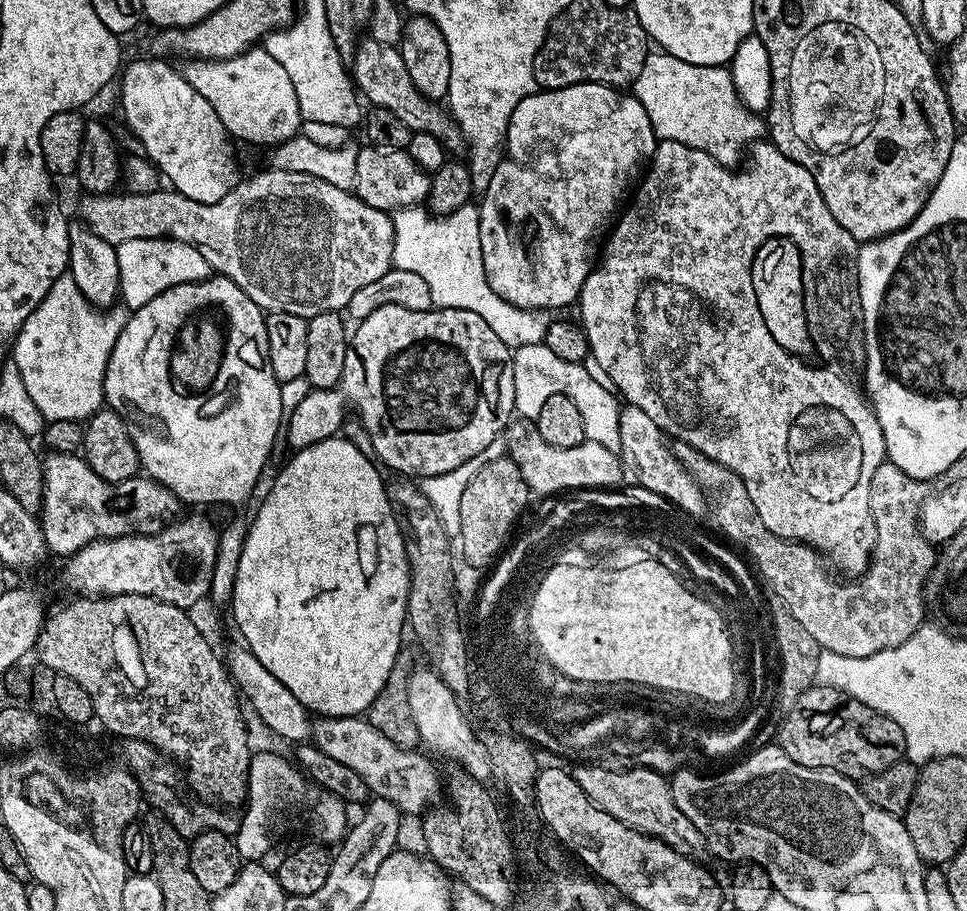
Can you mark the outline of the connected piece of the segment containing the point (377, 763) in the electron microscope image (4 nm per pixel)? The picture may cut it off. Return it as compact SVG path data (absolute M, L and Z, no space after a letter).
M363 715L313 719L310 740L315 748L322 750L322 754L330 754L330 758L342 762L342 766L350 766L350 770L361 775L373 797L394 802L401 813L423 813L432 806L427 804L442 796L442 776L440 780L435 766L427 760L429 757L420 750L394 746L394 742L390 742L390 738L386 738L386 734L377 730Z

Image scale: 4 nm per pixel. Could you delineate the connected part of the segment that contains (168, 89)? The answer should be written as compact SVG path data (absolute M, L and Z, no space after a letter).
M164 58L151 59L136 60L129 68L127 65L118 80L120 108L124 111L124 120L128 123L129 130L140 139L140 144L144 147L143 155L155 165L165 181L168 179L172 183L169 185L175 191L203 204L213 204L226 198L226 194L230 194L230 190L234 190L234 186L240 183L242 173L236 165L235 150L228 148L230 137L218 114L214 114L214 106L210 106L210 102L206 102L206 98L202 98L202 94L198 94L194 86L190 86L190 82L186 82L179 67L171 68L167 64L169 61Z

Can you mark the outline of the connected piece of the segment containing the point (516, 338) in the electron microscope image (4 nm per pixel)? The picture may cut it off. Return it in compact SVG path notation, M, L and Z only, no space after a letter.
M475 203L463 204L458 210L433 214L424 206L398 208L391 213L394 226L394 254L392 262L398 270L418 274L430 286L430 298L438 308L474 310L498 338L515 350L528 343L543 341L549 313L544 310L519 308L503 300L490 286L482 266L480 241L480 209Z

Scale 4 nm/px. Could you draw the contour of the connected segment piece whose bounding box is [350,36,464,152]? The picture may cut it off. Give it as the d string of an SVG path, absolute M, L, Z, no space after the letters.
M369 36L363 37L357 44L350 70L357 91L366 102L368 100L369 105L390 110L413 133L426 132L434 135L447 151L452 152L463 146L463 134L451 115L444 111L441 105L427 99L417 91L396 46L380 44Z

